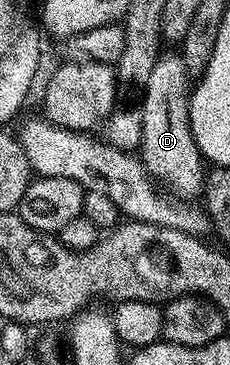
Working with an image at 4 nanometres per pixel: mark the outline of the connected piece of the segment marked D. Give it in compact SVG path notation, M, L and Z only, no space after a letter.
M179 53L161 54L154 69L150 69L142 84L144 100L138 104L140 113L140 145L138 158L157 184L163 185L173 196L196 197L206 186L206 163L192 136L192 117L190 114L190 76Z

